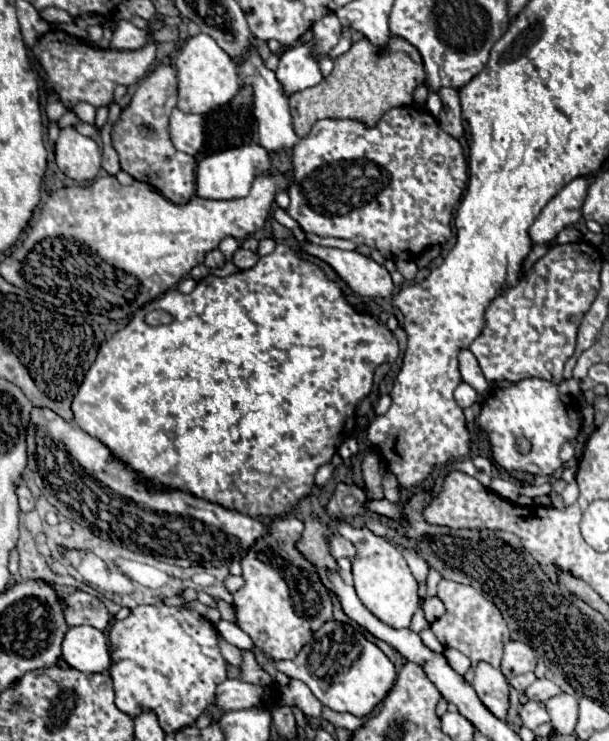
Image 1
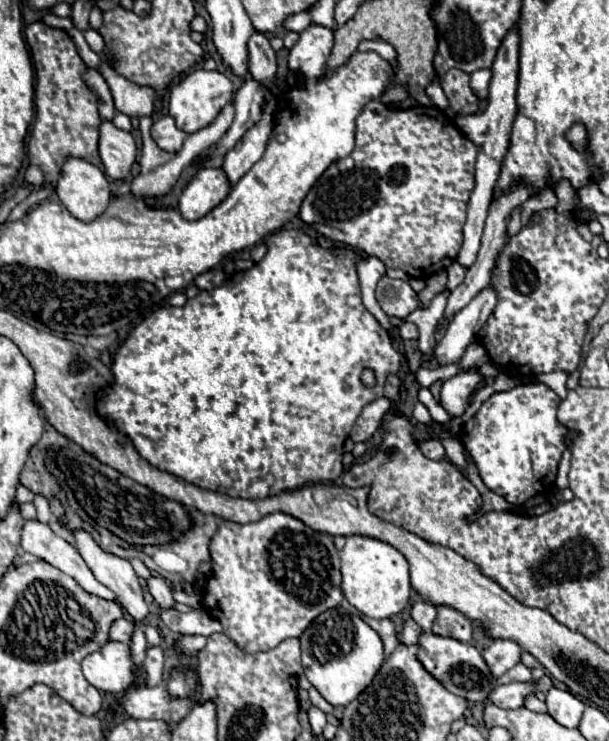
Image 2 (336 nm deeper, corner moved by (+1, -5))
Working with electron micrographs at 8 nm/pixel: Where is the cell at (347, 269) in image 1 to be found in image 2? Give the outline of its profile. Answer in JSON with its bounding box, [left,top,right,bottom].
[376,277,418,319]

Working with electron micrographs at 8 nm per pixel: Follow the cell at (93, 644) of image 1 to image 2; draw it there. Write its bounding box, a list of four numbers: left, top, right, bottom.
[82,641,138,693]

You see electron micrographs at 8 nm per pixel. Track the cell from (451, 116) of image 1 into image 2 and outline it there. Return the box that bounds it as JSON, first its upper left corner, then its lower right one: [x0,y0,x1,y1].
[440,69,480,115]

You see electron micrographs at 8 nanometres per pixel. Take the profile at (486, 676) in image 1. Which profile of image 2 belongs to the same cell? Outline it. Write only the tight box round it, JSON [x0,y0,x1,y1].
[416,631,494,701]

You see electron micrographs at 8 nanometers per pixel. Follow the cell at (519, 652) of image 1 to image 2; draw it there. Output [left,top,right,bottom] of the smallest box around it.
[482,639,522,677]

